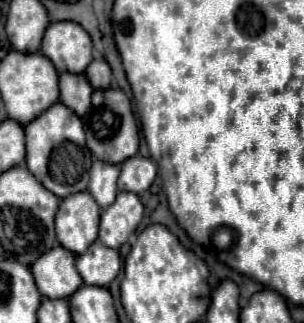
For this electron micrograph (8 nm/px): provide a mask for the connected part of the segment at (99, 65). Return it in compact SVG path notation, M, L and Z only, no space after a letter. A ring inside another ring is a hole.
M93 59L85 69L85 77L95 89L107 89L111 85L111 67L105 59Z

